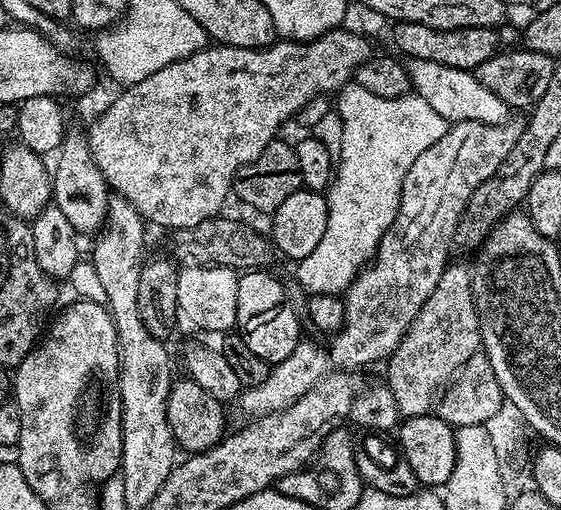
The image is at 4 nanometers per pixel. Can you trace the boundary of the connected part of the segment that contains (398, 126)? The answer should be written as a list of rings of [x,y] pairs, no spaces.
[[[350,82],[336,95],[335,111],[342,118],[343,146],[339,160],[335,163],[333,183],[327,189],[329,209],[327,210],[327,230],[323,230],[323,239],[319,246],[307,254],[307,258],[296,261],[296,282],[309,296],[333,295],[340,297],[348,292],[353,279],[361,269],[372,260],[377,252],[383,234],[395,222],[395,214],[399,210],[401,191],[405,175],[415,166],[415,158],[423,154],[423,150],[431,150],[443,134],[451,127],[450,121],[444,120],[423,98],[416,94],[399,98],[379,98],[379,94],[371,94],[371,90],[363,90],[355,82]]]

